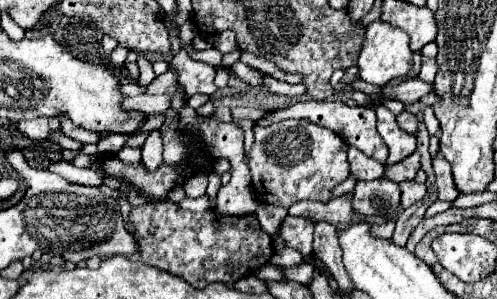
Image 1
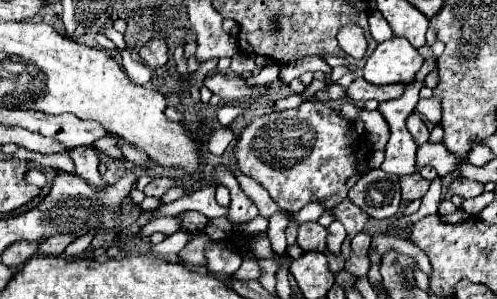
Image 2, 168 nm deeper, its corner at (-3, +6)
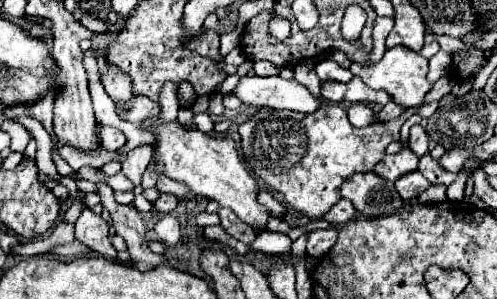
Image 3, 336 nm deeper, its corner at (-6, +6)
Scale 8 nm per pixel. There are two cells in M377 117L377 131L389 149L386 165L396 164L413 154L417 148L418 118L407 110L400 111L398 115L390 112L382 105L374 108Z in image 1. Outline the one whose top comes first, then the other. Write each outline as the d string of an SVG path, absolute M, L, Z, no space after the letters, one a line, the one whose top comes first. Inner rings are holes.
M382 105L374 108L377 117L377 131L389 149L386 165L396 164L413 154L417 148L415 135L405 132L396 121L396 115Z
M407 110L400 111L396 115L396 121L400 128L403 128L405 132L409 132L411 135L417 134L418 118L414 114L410 114Z

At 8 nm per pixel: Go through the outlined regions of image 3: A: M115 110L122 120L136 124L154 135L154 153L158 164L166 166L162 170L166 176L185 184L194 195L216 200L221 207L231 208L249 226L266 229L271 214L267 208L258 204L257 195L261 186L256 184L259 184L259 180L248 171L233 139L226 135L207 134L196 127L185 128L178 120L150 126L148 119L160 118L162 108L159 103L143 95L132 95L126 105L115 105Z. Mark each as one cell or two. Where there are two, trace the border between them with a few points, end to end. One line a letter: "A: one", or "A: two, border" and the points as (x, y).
A: one

